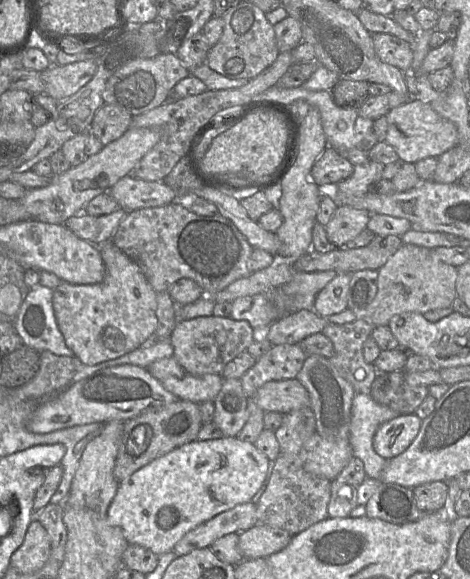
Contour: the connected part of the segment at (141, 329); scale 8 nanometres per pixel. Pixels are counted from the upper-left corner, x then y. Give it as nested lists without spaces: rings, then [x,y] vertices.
[[[111,241],[98,246],[105,265],[103,281],[92,285],[61,282],[52,295],[55,319],[66,346],[86,366],[136,350],[154,338],[157,328],[157,293],[138,264]]]

